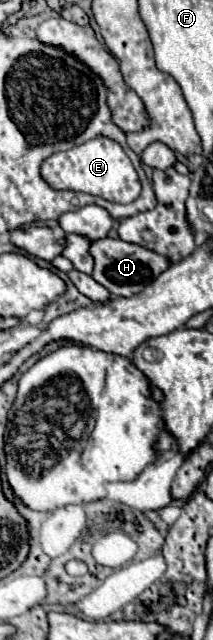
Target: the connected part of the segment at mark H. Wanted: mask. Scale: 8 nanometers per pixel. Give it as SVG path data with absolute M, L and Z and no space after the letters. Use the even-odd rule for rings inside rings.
M109 236L93 242L91 248L89 248L89 254L95 260L93 274L91 274L93 280L97 280L101 286L105 286L115 296L133 296L133 294L141 292L163 270L169 268L167 258L163 258L163 256L159 256L159 254L143 248L143 246L129 244L129 242L123 242L119 238L109 238Z

